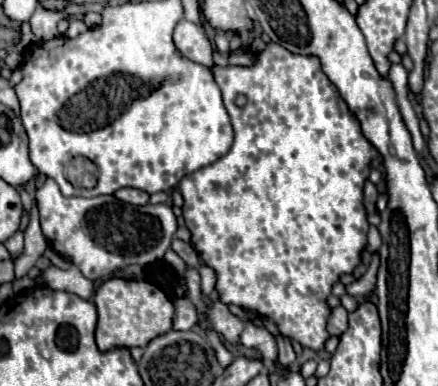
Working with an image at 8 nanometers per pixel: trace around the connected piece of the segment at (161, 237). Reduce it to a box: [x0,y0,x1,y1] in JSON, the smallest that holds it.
[34,179,176,281]

